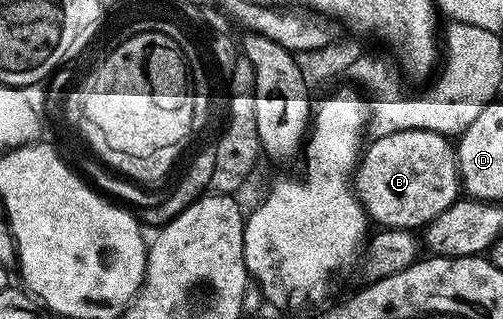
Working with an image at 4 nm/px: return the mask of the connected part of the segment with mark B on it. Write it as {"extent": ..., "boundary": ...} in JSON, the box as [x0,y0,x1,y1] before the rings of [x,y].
{"extent":[354,130,461,231],"boundary":[[[396,130],[384,133],[371,147],[364,149],[361,161],[354,171],[354,189],[357,197],[366,211],[368,219],[376,222],[376,227],[390,228],[393,230],[414,231],[415,226],[426,227],[441,212],[445,212],[460,197],[461,179],[459,176],[459,159],[456,147],[450,137],[437,132],[424,130]]]}

